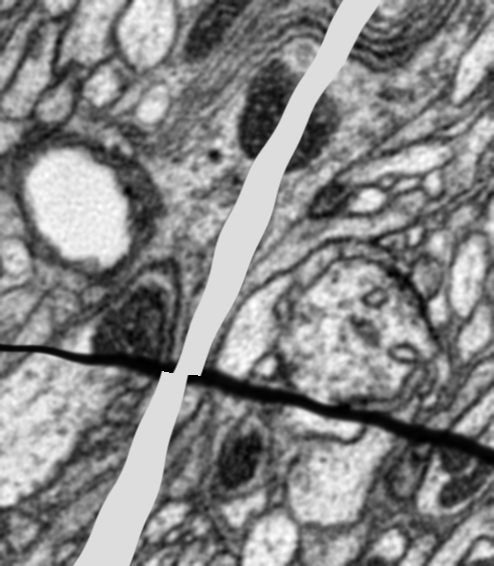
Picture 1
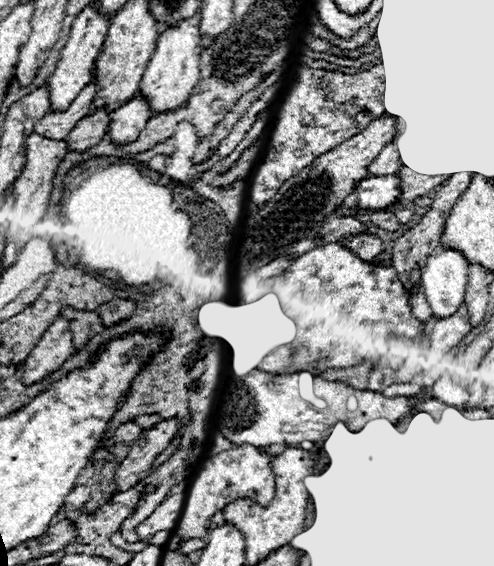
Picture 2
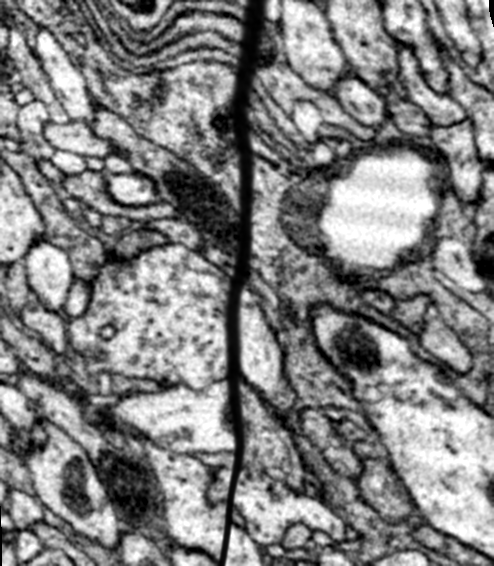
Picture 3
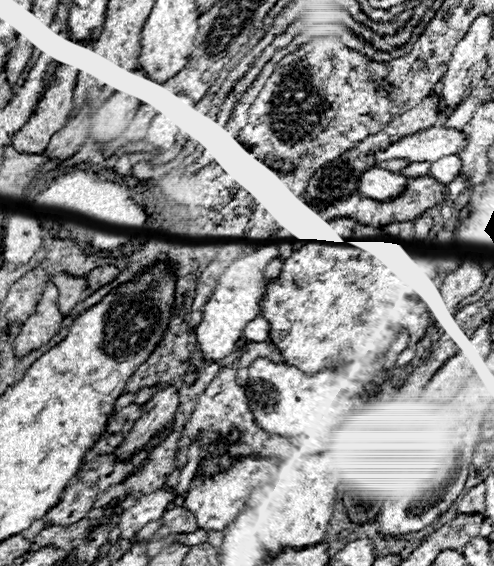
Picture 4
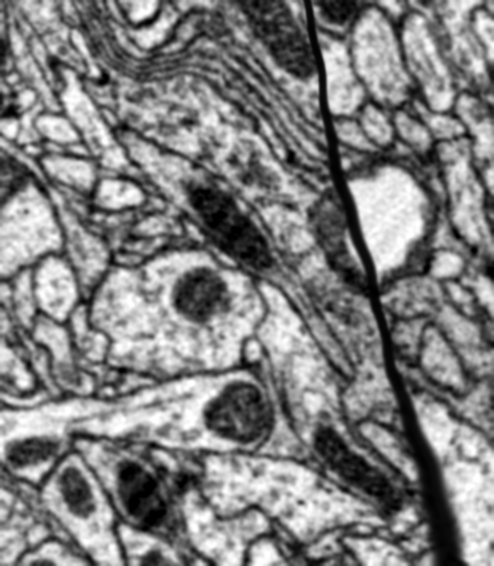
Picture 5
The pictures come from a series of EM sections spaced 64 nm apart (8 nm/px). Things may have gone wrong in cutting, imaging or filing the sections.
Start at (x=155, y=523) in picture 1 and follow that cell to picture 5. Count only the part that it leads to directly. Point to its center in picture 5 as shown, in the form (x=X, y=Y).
(x=297, y=496)

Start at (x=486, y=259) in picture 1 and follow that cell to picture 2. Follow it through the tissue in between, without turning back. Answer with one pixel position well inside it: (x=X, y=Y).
(x=443, y=280)

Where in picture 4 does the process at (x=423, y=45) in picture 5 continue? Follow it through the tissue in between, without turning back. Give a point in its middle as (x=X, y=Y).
(x=85, y=19)

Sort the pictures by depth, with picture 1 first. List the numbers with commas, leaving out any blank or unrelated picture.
1, 4, 3, 2, 5

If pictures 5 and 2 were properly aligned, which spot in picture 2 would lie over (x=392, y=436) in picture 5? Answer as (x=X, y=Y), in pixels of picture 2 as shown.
(x=135, y=443)

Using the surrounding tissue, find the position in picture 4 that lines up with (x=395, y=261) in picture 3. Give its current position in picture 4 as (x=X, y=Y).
(x=80, y=243)

